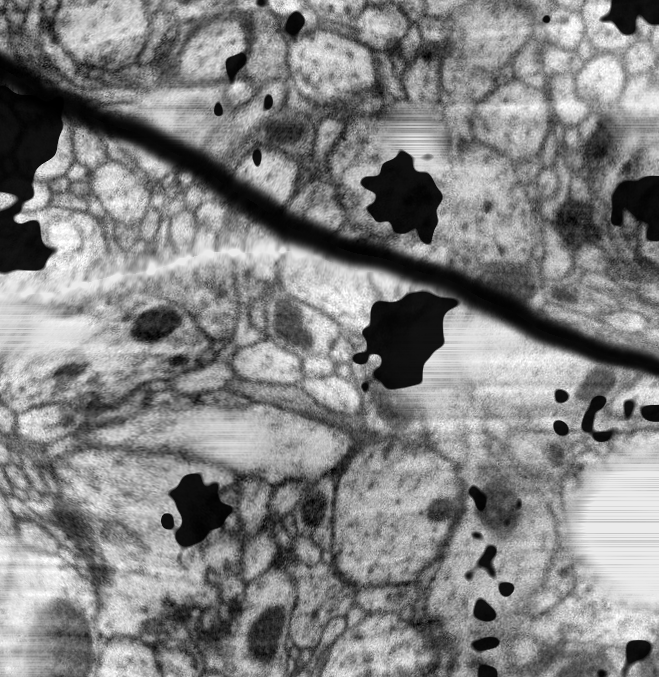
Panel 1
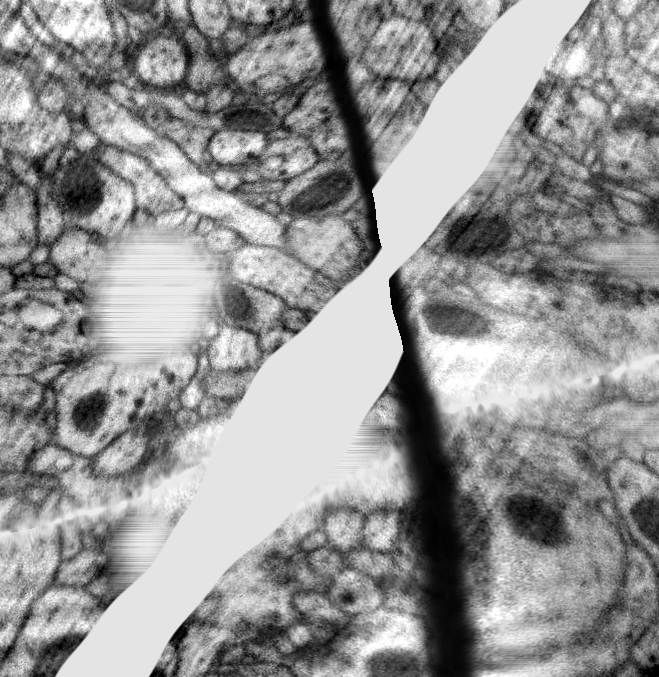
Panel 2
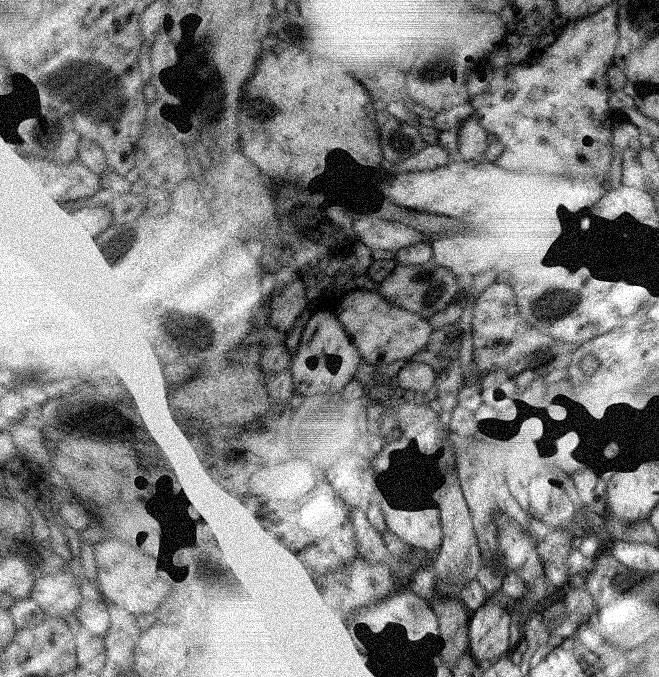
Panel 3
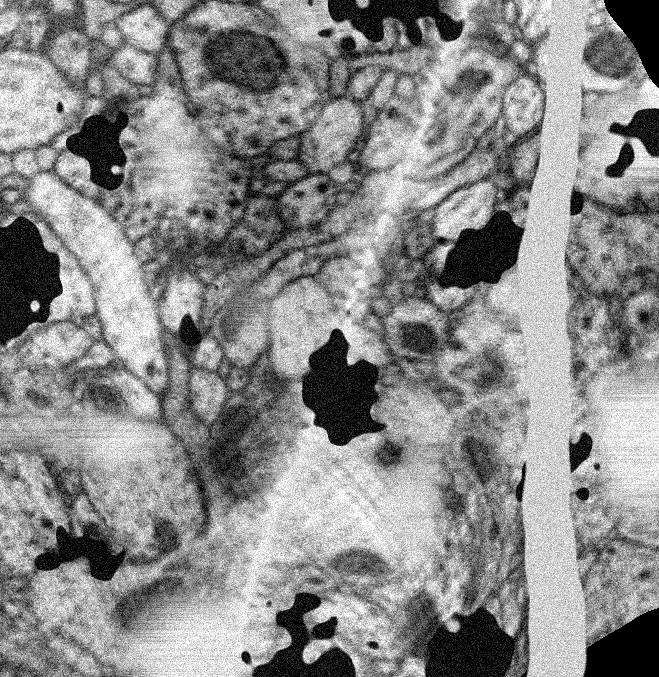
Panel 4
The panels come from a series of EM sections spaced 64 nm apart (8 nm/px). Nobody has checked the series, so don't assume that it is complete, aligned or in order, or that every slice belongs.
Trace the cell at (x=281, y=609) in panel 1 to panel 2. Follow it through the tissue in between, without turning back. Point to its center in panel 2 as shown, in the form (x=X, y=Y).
(x=378, y=676)

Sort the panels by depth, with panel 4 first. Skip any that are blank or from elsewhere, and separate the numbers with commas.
4, 3, 1, 2

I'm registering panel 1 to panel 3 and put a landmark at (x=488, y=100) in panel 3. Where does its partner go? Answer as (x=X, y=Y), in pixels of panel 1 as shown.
(x=230, y=576)

